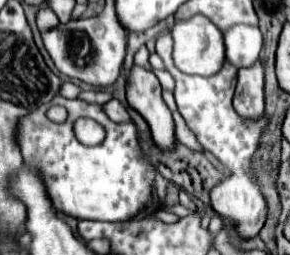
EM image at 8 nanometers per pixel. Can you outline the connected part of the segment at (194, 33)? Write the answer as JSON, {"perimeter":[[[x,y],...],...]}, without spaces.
{"perimeter":[[[193,16],[175,22],[173,30],[173,60],[185,74],[215,76],[225,62],[223,34],[205,16]]]}

